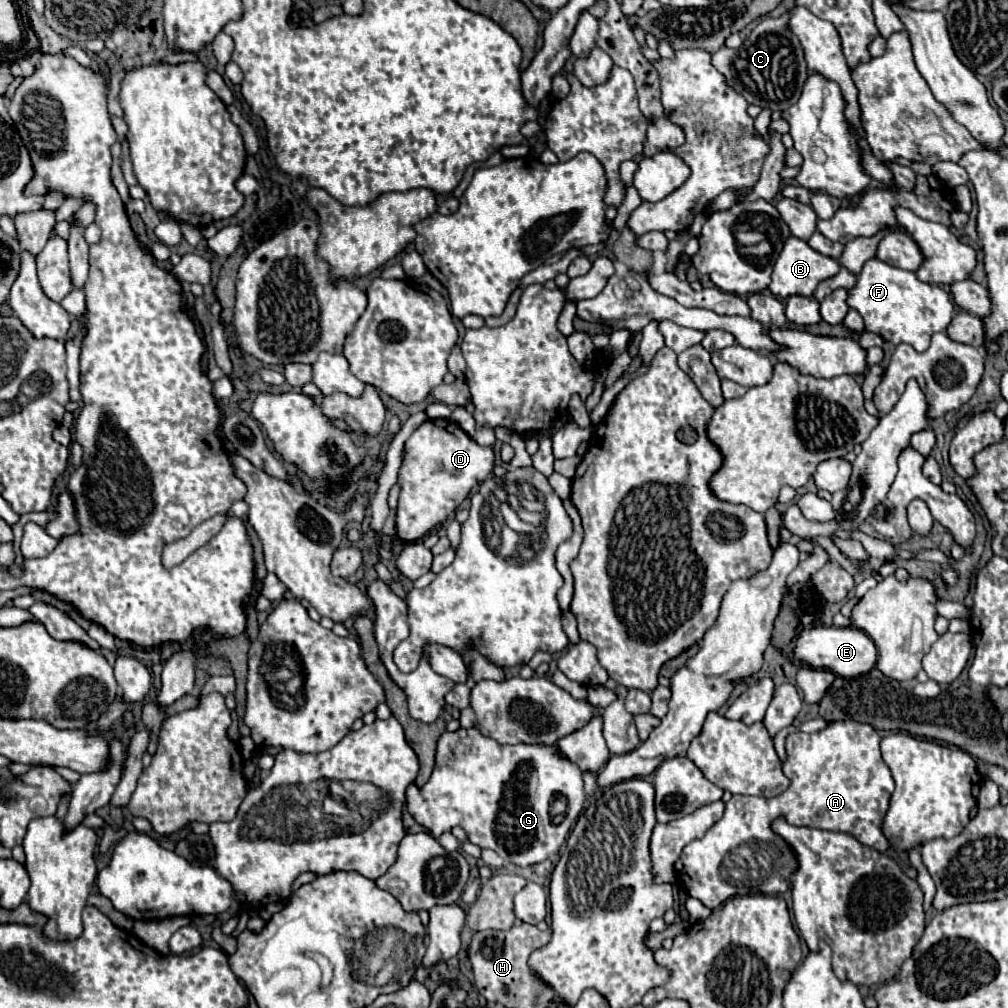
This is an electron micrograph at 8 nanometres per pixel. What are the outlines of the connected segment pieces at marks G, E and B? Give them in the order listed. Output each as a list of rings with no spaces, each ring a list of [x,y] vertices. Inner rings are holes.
[[[475,727],[457,729],[455,733],[441,735],[441,749],[437,749],[437,763],[431,779],[419,789],[411,785],[407,789],[407,811],[415,817],[415,821],[429,829],[433,837],[439,837],[453,827],[463,827],[471,843],[481,849],[493,849],[501,859],[519,865],[531,867],[559,853],[563,841],[567,839],[571,827],[575,825],[579,813],[585,807],[585,791],[581,771],[571,765],[571,761],[559,757],[555,745],[499,745],[489,737],[483,737]],[[555,803],[565,803],[561,811]],[[563,813],[563,821],[555,823],[555,815]]]
[[[817,625],[817,627],[805,627],[799,631],[793,647],[793,659],[797,665],[805,665],[811,669],[829,669],[839,677],[857,677],[863,673],[869,673],[875,665],[875,645],[873,641],[855,627],[843,627],[835,629],[833,625]]]
[[[789,237],[775,267],[773,267],[773,281],[769,285],[769,291],[779,297],[779,299],[787,299],[791,295],[803,295],[803,297],[811,297],[817,289],[817,285],[829,277],[833,277],[839,271],[839,263],[831,257],[825,257],[821,253],[817,253],[815,249],[811,249],[805,241],[797,239],[797,237]]]

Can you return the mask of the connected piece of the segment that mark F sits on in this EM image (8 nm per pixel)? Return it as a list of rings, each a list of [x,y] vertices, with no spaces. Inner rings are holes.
[[[869,259],[863,265],[857,285],[849,291],[847,305],[863,317],[865,331],[879,335],[893,345],[909,343],[915,351],[925,351],[931,335],[945,331],[955,313],[951,295],[943,287],[923,283],[915,273],[883,265],[883,261],[875,259]]]

